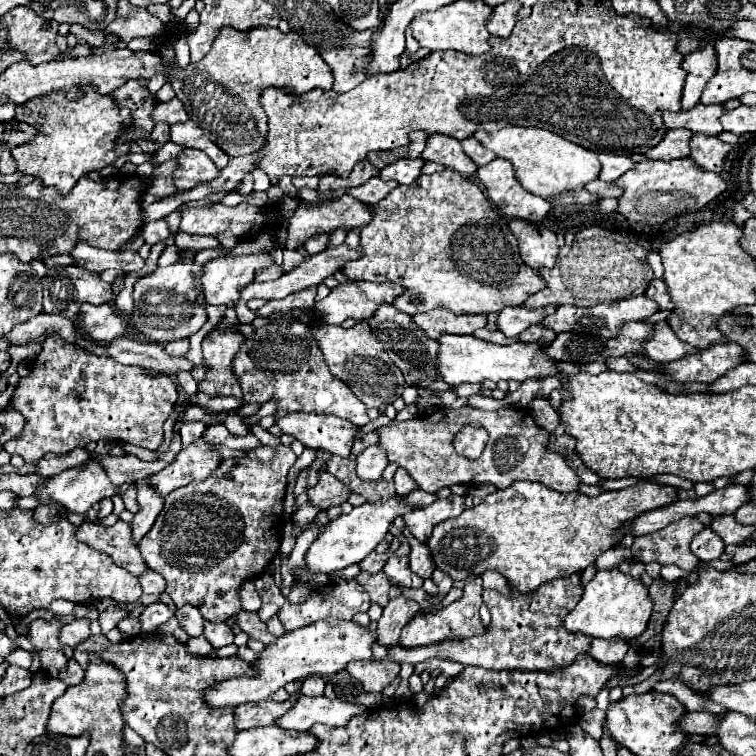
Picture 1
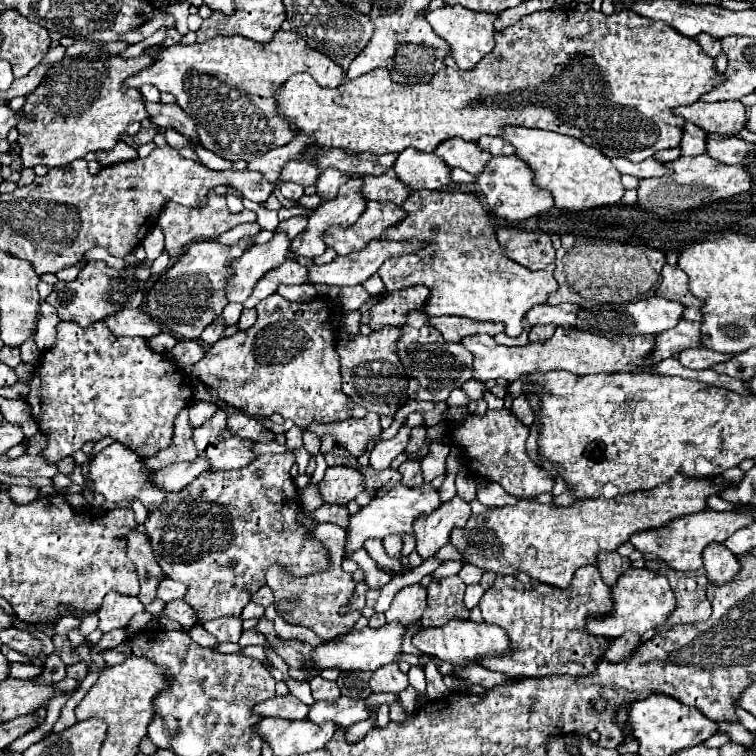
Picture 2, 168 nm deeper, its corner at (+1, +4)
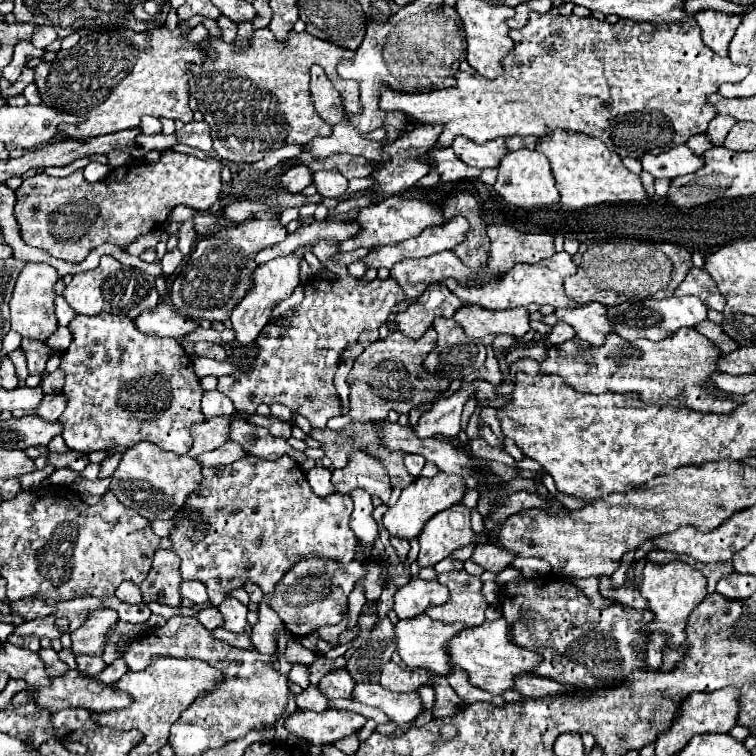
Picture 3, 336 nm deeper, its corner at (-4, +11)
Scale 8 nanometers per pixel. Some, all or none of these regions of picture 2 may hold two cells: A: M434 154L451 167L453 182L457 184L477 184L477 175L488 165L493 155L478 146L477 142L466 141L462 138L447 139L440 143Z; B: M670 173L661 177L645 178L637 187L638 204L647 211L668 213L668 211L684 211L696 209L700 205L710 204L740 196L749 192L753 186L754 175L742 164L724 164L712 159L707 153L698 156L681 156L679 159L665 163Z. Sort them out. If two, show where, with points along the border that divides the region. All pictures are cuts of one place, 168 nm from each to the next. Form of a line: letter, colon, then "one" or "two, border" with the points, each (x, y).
A: two, border (451, 168), (459, 167), (476, 176)
B: one

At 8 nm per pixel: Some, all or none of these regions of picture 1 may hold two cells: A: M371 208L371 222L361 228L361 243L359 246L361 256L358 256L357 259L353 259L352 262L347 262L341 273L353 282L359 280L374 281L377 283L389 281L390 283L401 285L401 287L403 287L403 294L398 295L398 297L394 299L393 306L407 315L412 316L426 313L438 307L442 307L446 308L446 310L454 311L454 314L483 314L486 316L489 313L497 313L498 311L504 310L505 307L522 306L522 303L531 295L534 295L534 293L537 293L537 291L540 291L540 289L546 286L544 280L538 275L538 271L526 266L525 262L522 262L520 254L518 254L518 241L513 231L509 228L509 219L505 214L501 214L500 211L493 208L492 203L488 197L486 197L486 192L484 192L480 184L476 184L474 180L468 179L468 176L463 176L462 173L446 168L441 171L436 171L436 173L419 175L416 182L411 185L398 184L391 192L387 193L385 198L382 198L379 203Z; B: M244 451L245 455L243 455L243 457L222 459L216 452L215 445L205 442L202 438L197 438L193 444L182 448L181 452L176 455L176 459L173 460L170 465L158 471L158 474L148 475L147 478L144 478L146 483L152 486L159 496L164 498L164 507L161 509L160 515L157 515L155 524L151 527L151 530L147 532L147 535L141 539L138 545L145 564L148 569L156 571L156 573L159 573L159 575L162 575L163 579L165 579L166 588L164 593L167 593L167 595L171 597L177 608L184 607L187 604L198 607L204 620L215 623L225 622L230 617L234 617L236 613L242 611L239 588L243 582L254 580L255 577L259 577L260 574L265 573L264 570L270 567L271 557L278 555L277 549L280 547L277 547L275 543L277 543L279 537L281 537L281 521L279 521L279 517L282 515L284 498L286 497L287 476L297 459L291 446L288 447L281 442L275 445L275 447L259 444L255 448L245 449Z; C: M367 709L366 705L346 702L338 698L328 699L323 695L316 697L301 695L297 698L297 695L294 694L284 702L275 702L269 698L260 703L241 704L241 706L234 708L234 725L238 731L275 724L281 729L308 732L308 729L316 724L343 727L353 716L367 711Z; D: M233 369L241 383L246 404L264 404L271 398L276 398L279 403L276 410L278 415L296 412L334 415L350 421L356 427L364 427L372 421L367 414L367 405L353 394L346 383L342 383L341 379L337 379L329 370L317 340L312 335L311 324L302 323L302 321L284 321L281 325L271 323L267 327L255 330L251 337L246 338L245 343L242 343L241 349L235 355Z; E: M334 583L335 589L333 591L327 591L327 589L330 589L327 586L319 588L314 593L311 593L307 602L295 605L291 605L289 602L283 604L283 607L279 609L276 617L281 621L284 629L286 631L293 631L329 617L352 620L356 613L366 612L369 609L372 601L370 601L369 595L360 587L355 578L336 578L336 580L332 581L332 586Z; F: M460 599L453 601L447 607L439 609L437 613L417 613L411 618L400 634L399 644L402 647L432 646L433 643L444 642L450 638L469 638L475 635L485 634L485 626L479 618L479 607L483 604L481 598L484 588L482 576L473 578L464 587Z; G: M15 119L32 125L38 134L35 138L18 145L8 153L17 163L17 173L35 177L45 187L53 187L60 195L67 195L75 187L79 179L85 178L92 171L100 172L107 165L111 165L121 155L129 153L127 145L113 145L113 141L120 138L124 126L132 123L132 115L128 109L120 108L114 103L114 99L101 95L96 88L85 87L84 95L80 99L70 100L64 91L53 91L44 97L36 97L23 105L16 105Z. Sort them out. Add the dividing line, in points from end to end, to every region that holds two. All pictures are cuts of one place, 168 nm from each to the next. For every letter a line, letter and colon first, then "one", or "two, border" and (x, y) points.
A: one
B: two, border (222, 459), (207, 477), (179, 486), (163, 497)
C: two, border (296, 697), (294, 703), (274, 723)
D: one
E: one
F: one
G: one

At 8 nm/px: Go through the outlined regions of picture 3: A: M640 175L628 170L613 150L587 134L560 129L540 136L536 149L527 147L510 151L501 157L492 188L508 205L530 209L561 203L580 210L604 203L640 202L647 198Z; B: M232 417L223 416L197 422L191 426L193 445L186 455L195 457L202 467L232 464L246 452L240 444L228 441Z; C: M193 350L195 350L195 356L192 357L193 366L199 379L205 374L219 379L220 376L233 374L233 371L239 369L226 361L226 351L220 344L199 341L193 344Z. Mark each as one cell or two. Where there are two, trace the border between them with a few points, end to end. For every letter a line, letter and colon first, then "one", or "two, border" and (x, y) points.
A: two, border (536, 148), (549, 161), (549, 167), (555, 180), (555, 187), (558, 191), (560, 202)
B: two, border (227, 441), (201, 453), (196, 459)
C: two, border (194, 357), (205, 356), (225, 361)

